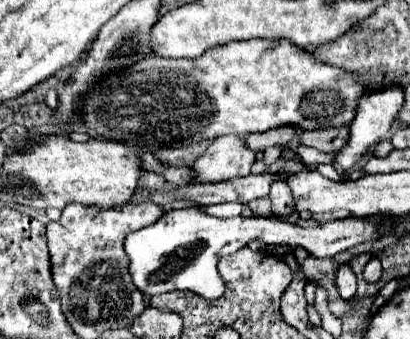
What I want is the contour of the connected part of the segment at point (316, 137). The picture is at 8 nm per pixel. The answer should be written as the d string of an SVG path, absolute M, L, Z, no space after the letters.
M348 127L342 129L316 129L316 131L304 131L300 135L300 145L314 147L318 151L338 151L348 141Z

